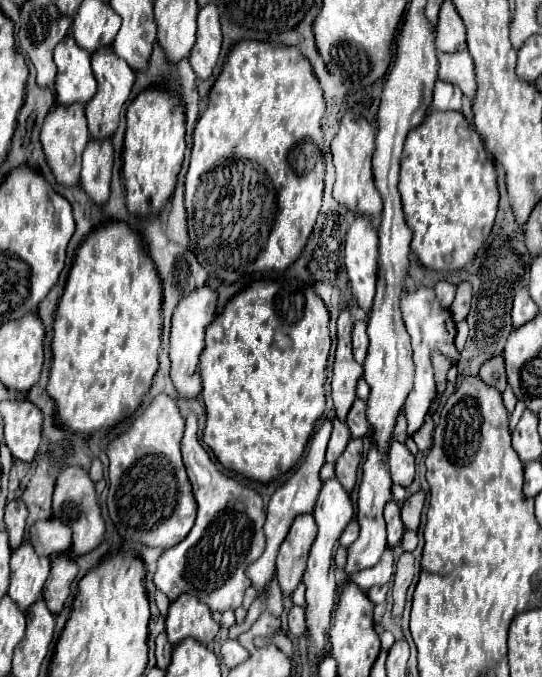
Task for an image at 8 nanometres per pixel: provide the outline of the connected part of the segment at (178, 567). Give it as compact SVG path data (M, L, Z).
M188 412L186 416L186 432L180 448L198 504L198 516L188 536L160 556L154 584L170 598L170 602L182 592L188 592L208 604L214 612L226 612L242 606L244 592L252 584L246 576L246 568L256 562L264 550L264 502L258 492L234 482L214 466L208 452L198 442L198 418L194 412Z

